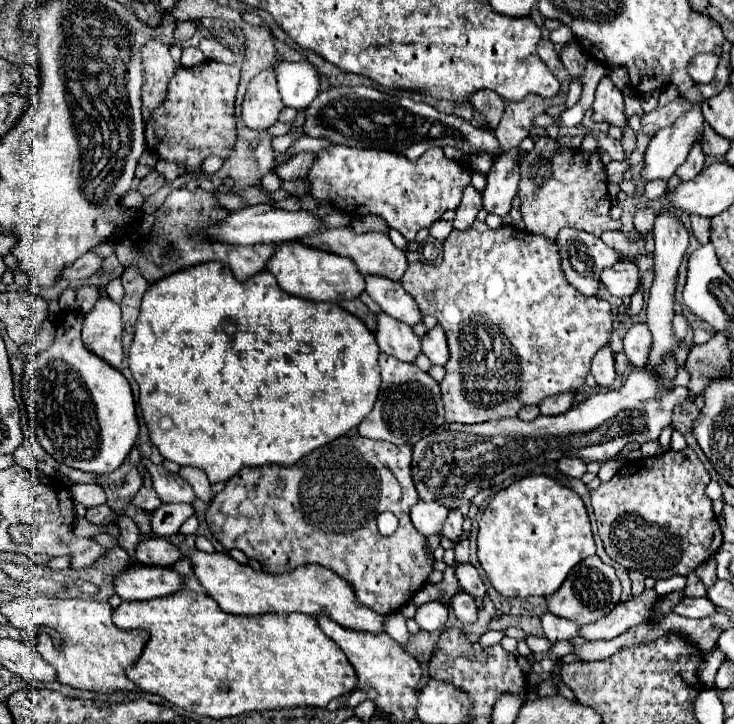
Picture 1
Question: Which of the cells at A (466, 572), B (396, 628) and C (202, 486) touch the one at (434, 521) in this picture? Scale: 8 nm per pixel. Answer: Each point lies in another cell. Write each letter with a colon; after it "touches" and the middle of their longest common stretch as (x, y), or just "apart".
A: apart
B: apart
C: apart

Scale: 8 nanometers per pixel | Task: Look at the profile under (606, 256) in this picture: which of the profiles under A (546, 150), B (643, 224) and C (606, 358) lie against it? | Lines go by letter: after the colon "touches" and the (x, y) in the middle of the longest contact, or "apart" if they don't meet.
A: touches (577, 229)
B: apart
C: apart

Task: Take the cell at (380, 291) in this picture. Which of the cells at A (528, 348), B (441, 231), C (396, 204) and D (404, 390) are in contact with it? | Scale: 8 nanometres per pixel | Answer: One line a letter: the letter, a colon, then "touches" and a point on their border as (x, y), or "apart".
A: touches (412, 297)
B: apart
C: apart
D: apart

